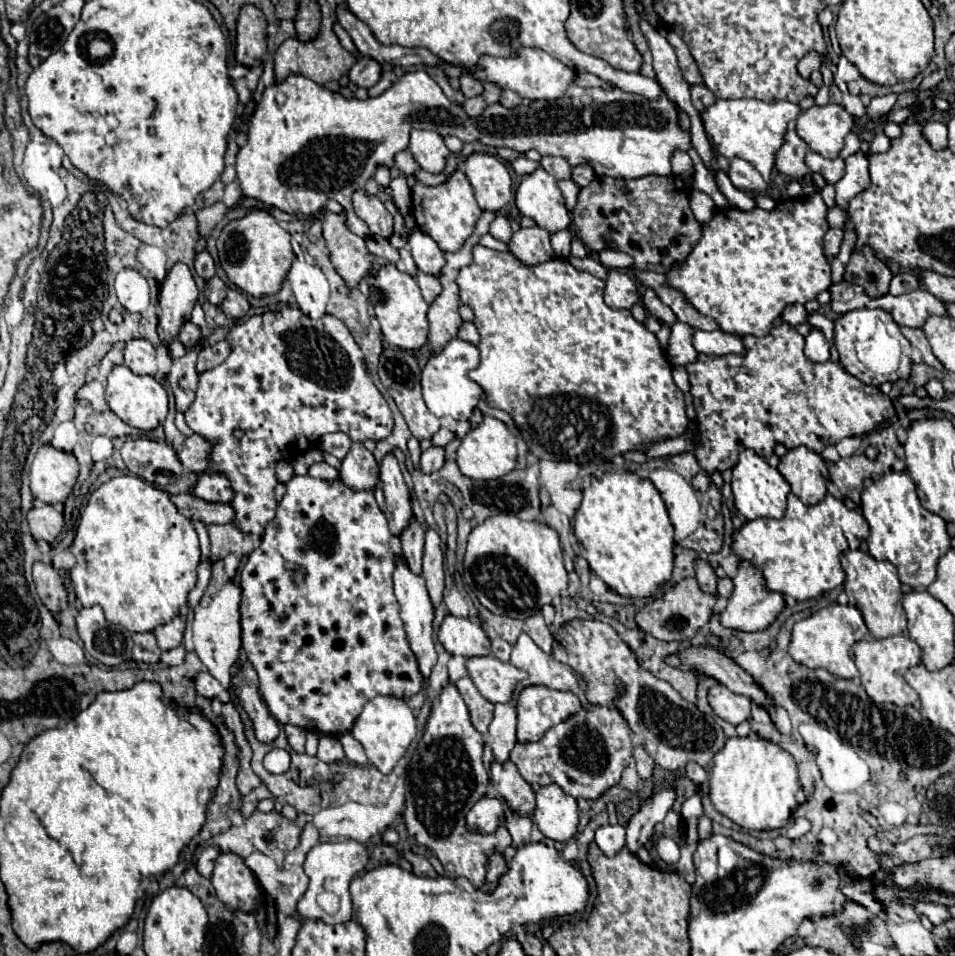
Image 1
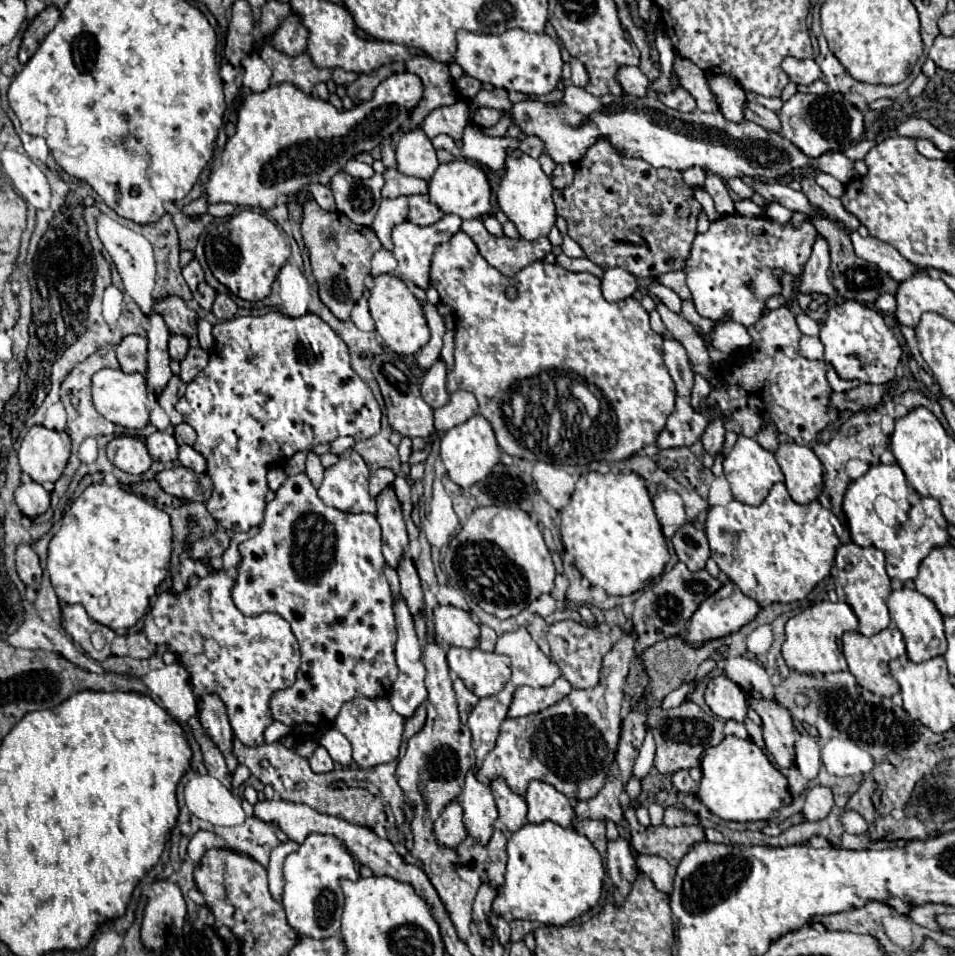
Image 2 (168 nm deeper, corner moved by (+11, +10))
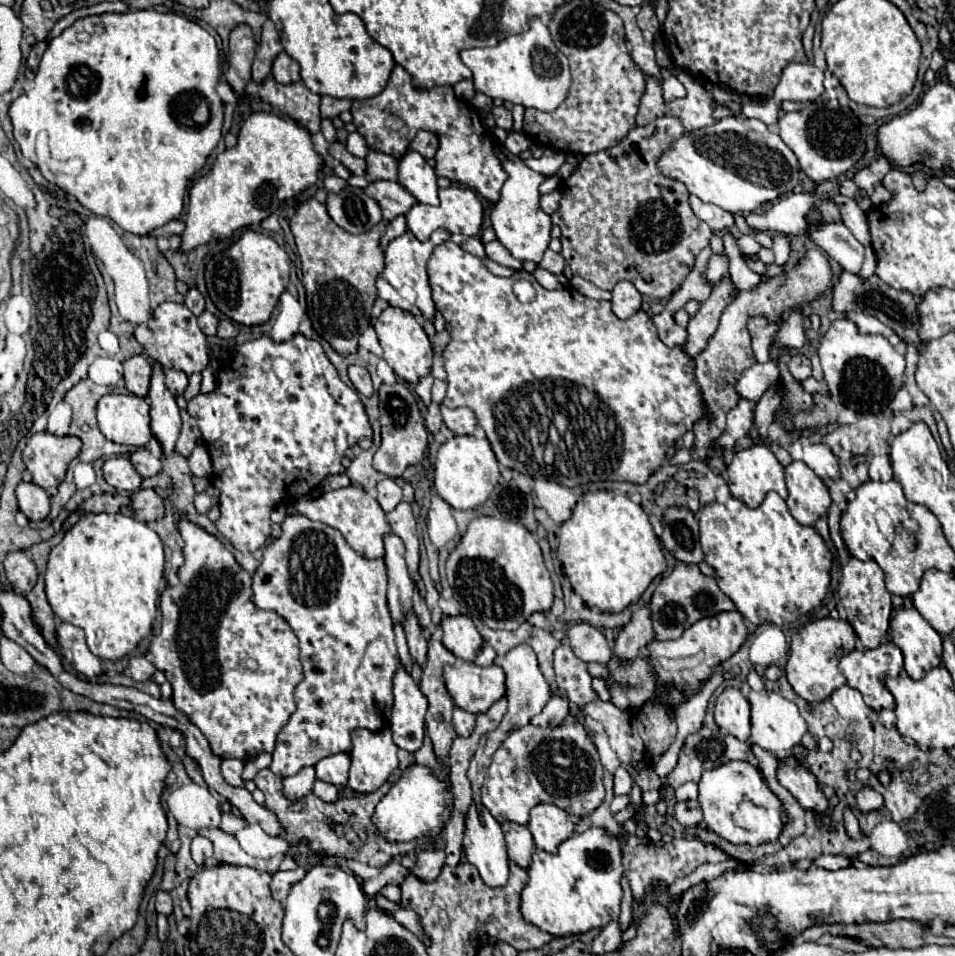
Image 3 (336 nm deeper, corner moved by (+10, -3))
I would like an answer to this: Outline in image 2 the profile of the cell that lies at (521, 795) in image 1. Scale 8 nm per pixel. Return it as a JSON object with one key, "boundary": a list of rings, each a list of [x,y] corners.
{"boundary":[[[495,780],[491,784],[497,808],[499,808],[499,820],[505,824],[509,832],[517,832],[521,826],[527,824],[527,804],[521,796],[509,790],[505,780]]]}

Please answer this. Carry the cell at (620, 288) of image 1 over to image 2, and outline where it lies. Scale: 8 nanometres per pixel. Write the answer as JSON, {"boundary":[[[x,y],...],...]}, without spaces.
{"boundary":[[[609,268],[605,270],[601,288],[607,302],[619,302],[629,298],[637,290],[637,280],[623,268]]]}

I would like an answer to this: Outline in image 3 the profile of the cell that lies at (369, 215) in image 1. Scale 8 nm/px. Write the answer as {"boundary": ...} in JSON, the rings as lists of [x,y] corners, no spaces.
{"boundary":[[[344,187],[340,193],[328,193],[326,209],[336,225],[354,235],[366,233],[382,221],[378,201],[366,197],[366,191],[358,187]]]}

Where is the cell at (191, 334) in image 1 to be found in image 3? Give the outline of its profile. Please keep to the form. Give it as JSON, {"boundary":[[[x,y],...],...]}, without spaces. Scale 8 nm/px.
{"boundary":[[[166,369],[166,387],[172,391],[172,395],[182,395],[186,385],[188,385],[188,375],[178,373],[178,369]]]}

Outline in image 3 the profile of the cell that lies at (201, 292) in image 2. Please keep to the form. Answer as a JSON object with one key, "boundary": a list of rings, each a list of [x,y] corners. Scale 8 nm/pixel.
{"boundary":[[[204,311],[204,313],[198,317],[198,325],[200,325],[200,329],[202,329],[206,335],[216,335],[218,319],[216,319],[216,315],[212,315],[210,311]]]}

